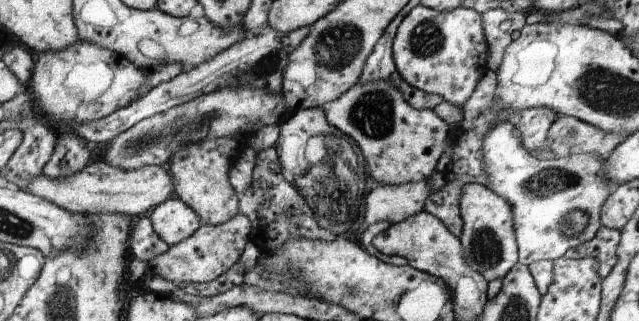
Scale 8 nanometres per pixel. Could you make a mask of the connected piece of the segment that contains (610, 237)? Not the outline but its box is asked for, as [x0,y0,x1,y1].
[566,225,621,279]

